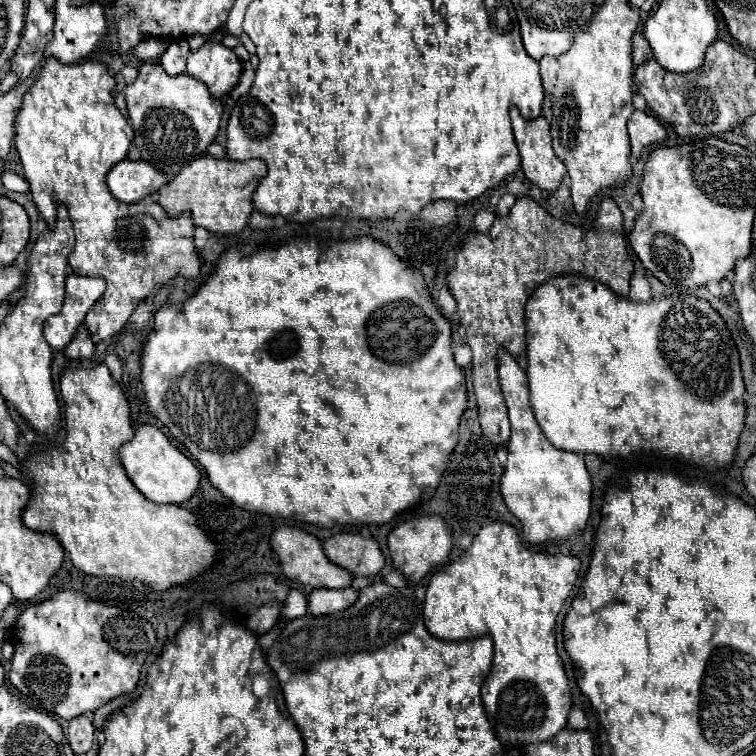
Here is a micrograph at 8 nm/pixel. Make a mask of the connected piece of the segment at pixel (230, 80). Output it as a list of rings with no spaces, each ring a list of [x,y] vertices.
[[[208,41],[198,51],[190,53],[186,73],[206,83],[214,97],[222,97],[236,87],[242,73],[242,61],[236,57],[234,49]]]

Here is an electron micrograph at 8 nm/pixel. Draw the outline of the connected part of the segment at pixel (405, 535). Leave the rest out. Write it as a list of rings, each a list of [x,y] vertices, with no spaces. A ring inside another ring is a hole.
[[[420,515],[420,517],[398,523],[390,531],[388,549],[392,551],[394,567],[398,571],[402,571],[408,581],[418,583],[428,571],[432,571],[432,569],[436,569],[448,561],[448,553],[452,549],[452,533],[450,533],[448,525],[444,525],[442,517]]]

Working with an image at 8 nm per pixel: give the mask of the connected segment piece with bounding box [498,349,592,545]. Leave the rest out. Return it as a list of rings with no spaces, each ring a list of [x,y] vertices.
[[[498,349],[498,381],[504,393],[504,401],[508,407],[508,415],[510,415],[510,425],[512,425],[512,433],[508,439],[508,463],[504,467],[502,479],[500,479],[500,493],[504,497],[504,503],[508,505],[508,509],[520,519],[522,523],[522,531],[524,531],[524,539],[532,545],[550,541],[550,539],[568,539],[572,535],[576,535],[578,531],[584,529],[588,517],[590,517],[590,491],[592,491],[592,483],[590,483],[590,475],[586,471],[584,459],[580,453],[568,453],[562,449],[556,449],[542,433],[542,429],[538,427],[534,413],[530,409],[528,403],[528,381],[526,381],[526,373],[520,369],[518,361],[506,351],[506,349]]]

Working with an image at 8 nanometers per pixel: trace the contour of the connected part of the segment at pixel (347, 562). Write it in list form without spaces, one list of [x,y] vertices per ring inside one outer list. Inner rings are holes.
[[[338,533],[324,541],[324,553],[330,561],[352,575],[376,575],[384,567],[384,555],[374,537],[360,533]]]

